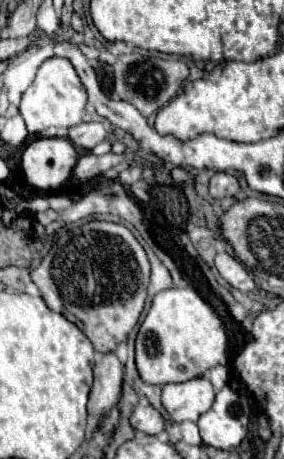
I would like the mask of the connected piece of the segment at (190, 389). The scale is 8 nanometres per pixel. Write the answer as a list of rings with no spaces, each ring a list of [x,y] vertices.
[[[207,377],[189,379],[187,383],[163,385],[163,407],[173,421],[197,421],[215,399],[215,389]]]

